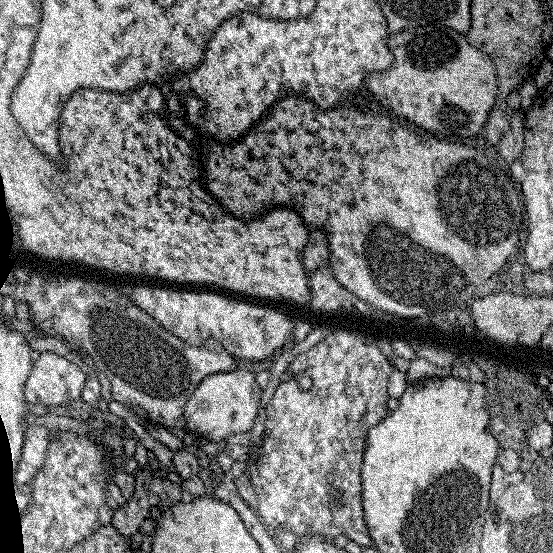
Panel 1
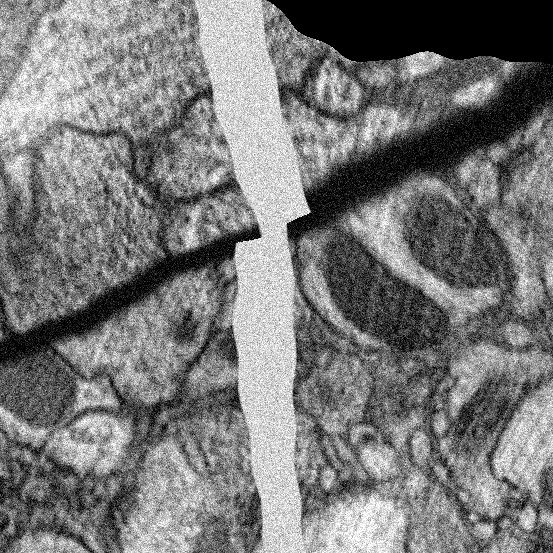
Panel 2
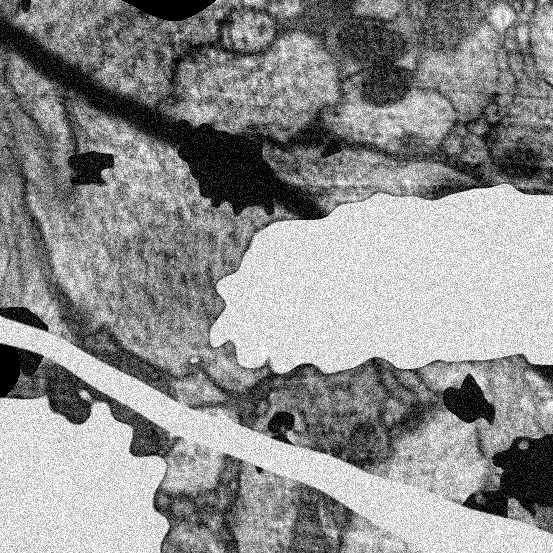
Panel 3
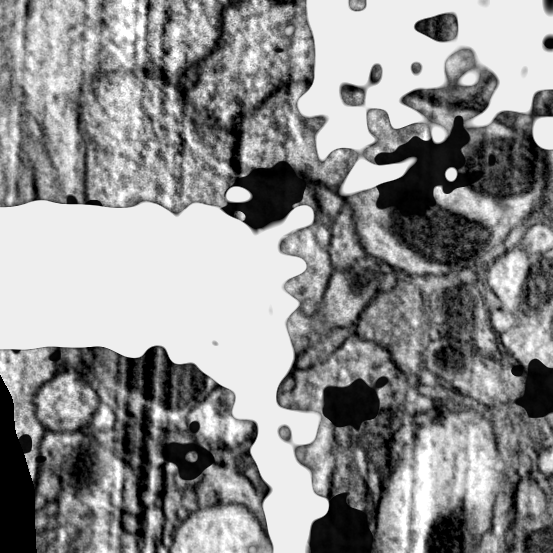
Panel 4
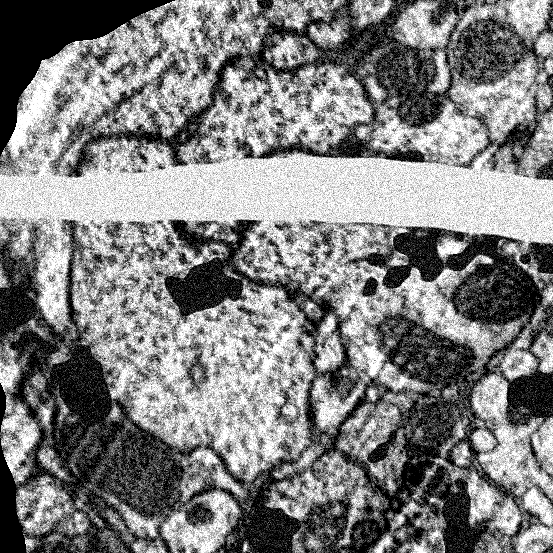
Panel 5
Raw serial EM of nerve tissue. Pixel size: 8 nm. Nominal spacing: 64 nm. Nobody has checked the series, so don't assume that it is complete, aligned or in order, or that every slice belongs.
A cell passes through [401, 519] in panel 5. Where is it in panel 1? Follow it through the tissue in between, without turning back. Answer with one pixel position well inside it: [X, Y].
[398, 383]

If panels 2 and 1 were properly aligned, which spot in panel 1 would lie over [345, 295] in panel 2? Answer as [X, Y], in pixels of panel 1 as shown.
[385, 277]

